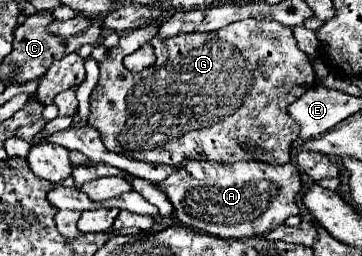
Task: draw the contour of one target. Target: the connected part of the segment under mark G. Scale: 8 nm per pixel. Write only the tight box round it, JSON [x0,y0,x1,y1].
[88,18,316,166]

